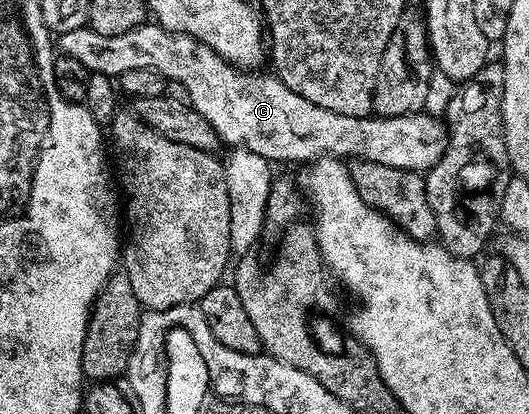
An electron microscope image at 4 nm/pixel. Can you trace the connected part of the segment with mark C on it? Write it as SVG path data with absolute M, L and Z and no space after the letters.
M146 21L127 33L115 33L115 37L103 37L103 33L95 33L87 25L71 29L59 36L59 47L94 75L120 77L127 69L151 69L165 80L179 81L190 94L189 106L210 123L222 144L246 147L249 153L268 161L286 159L303 165L325 156L342 161L356 157L424 173L445 152L447 132L440 118L418 113L360 119L331 113L331 109L311 105L307 97L299 97L299 93L287 89L276 74L257 75L261 73L253 69L232 67L219 53L190 35L169 31L153 21Z

